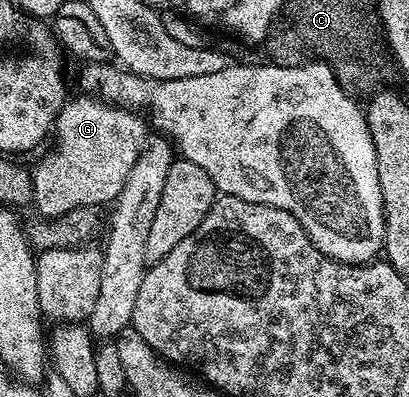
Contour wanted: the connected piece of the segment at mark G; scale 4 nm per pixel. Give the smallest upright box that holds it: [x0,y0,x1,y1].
[32,95,147,219]

